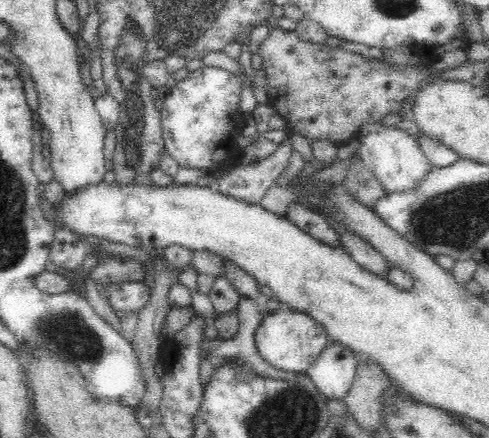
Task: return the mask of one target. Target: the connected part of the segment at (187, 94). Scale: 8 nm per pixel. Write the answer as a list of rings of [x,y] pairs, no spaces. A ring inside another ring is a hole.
[[[202,64],[170,89],[161,110],[162,139],[165,152],[179,166],[215,172],[240,162],[242,147],[238,138],[247,118],[240,109],[242,86],[239,76]]]

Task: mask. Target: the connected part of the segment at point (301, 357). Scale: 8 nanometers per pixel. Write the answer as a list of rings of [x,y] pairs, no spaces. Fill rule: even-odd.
[[[281,304],[273,313],[267,312],[256,329],[255,341],[262,359],[272,366],[288,372],[305,372],[318,358],[320,352],[330,344],[324,327],[310,316]]]

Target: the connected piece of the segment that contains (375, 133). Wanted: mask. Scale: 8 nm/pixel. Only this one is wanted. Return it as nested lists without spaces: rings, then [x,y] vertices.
[[[380,122],[366,123],[356,134],[361,143],[360,157],[366,168],[380,181],[385,193],[399,193],[418,188],[421,180],[433,169],[427,156],[420,150],[414,134],[398,129],[396,126],[382,127]]]

